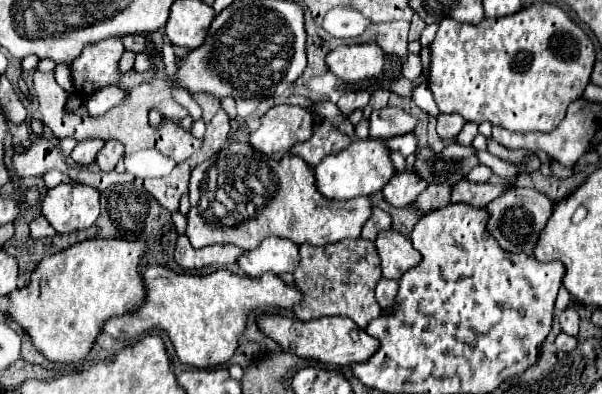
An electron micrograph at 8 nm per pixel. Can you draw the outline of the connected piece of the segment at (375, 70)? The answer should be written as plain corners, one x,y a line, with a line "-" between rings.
375,43
339,45
325,57
325,61
329,71
349,83
377,77
383,71
383,51

